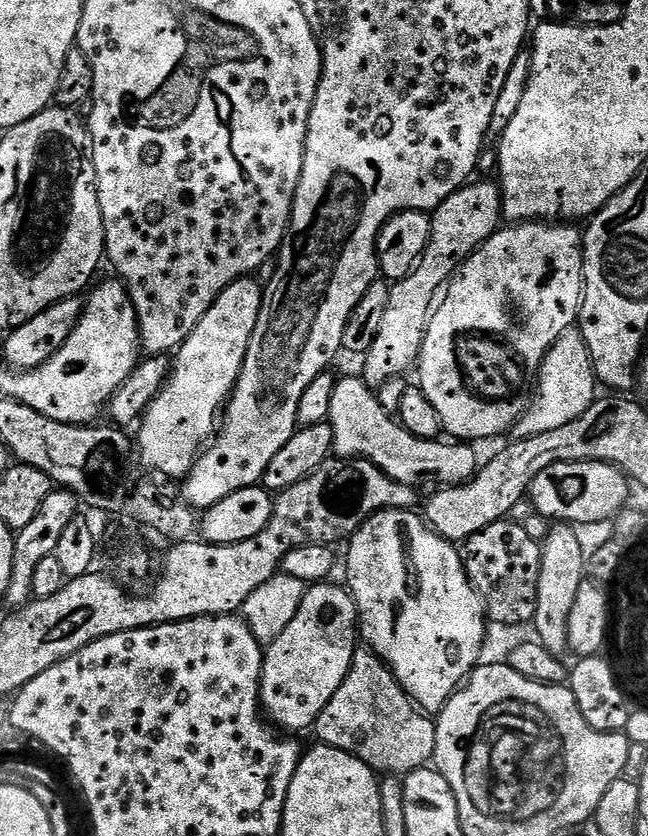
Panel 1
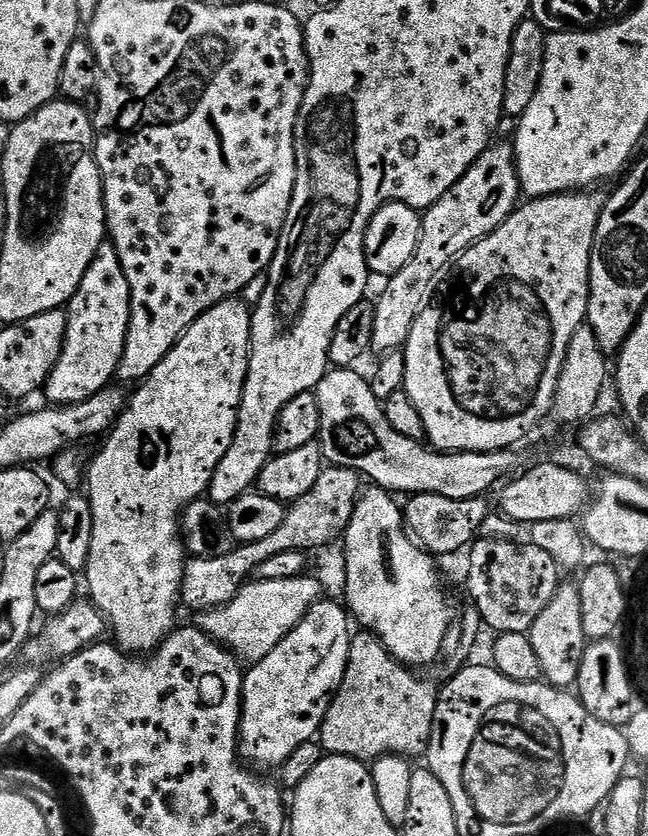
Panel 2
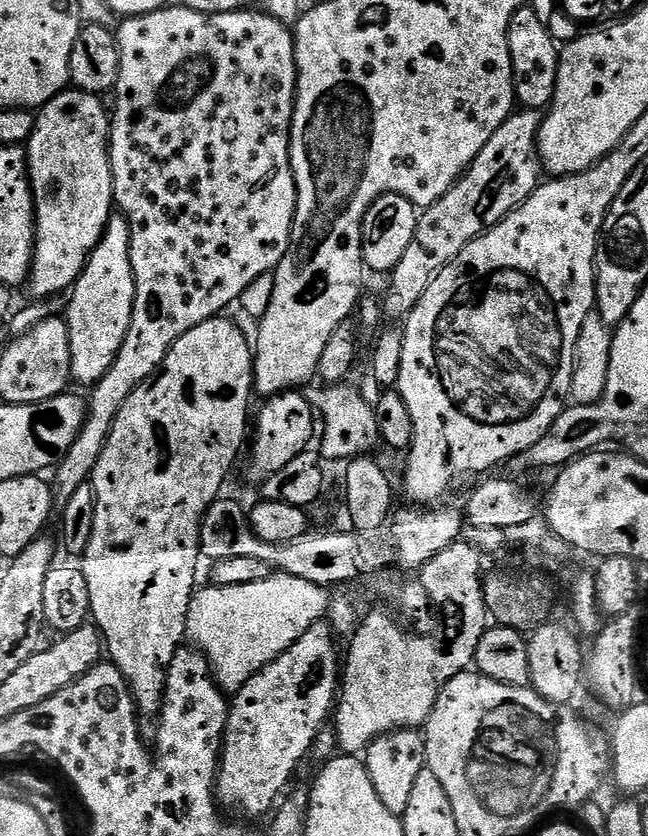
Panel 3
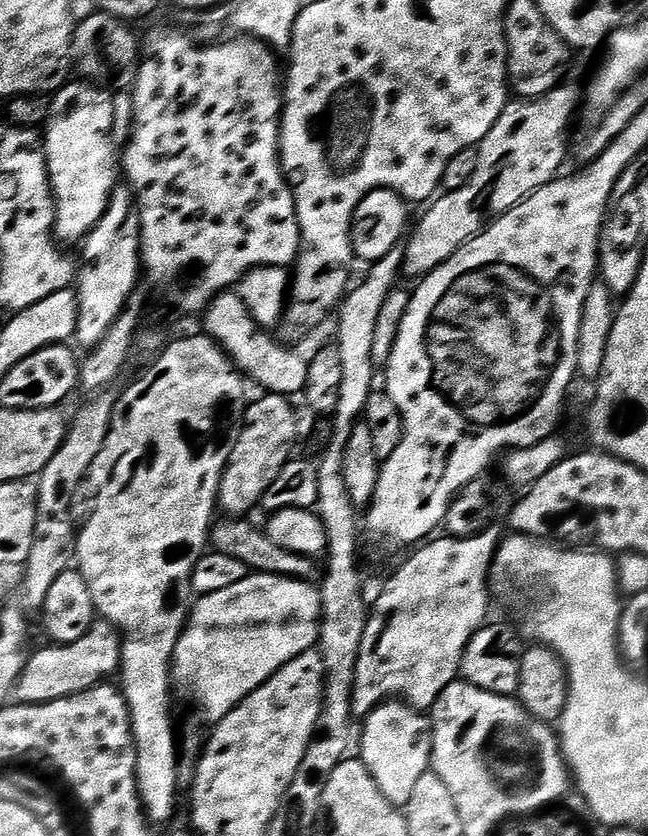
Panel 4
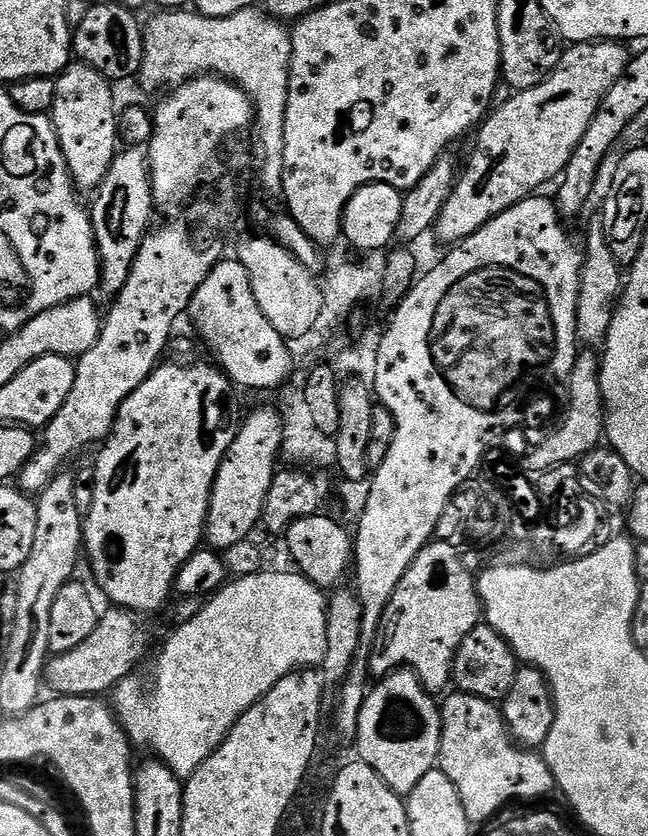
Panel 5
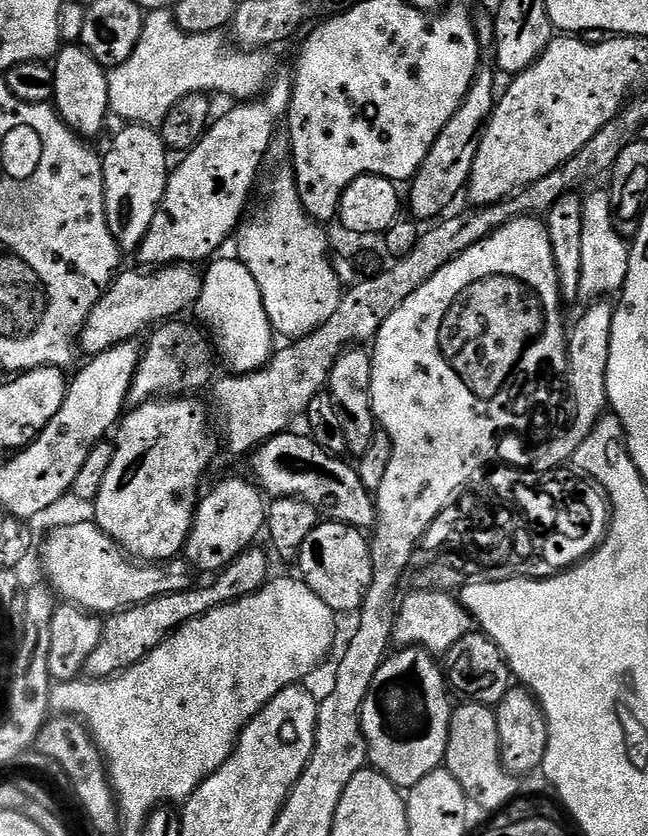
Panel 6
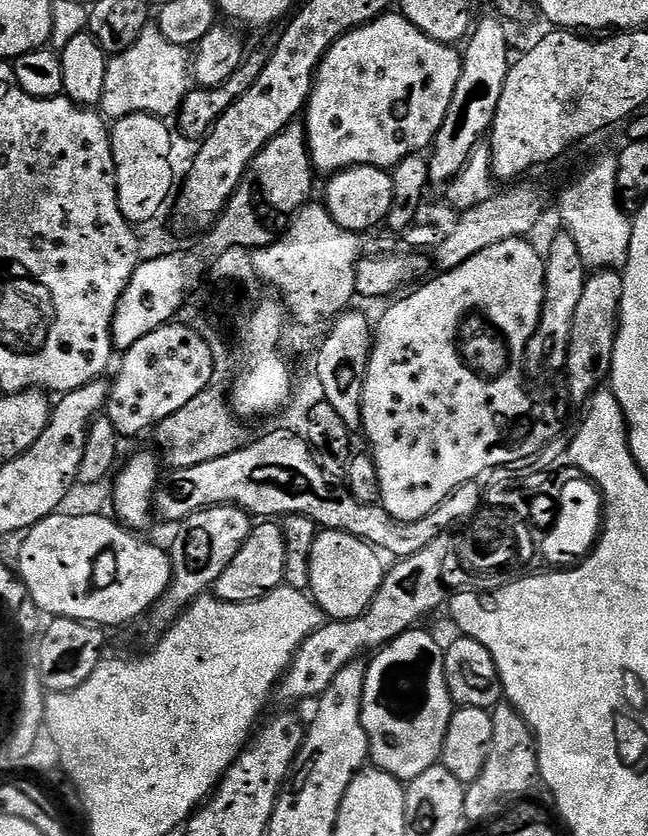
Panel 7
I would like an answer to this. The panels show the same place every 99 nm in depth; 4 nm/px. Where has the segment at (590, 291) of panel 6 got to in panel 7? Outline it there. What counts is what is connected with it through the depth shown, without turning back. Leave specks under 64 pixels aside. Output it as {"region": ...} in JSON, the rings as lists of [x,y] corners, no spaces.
{"region":[[[617,157],[596,160],[560,196],[560,220],[563,231],[574,238],[578,254],[589,270],[620,270],[628,263],[632,220],[627,216],[618,186]]]}

